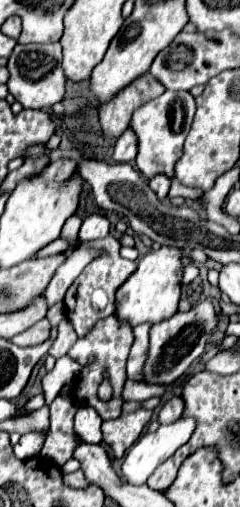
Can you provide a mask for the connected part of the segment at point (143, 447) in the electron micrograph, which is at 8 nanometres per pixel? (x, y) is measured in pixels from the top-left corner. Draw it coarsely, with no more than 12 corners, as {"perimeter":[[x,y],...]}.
{"perimeter":[[181,416],[145,432],[123,458],[123,478],[145,484],[195,432]]}

